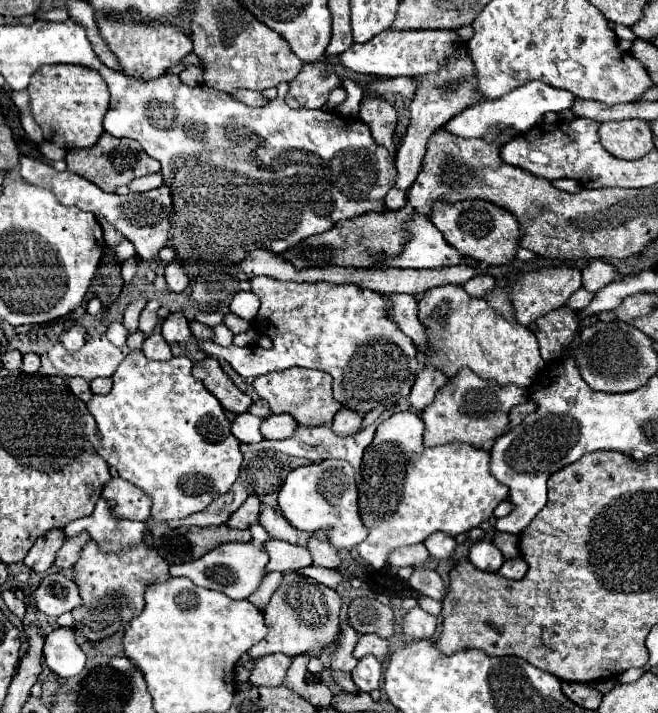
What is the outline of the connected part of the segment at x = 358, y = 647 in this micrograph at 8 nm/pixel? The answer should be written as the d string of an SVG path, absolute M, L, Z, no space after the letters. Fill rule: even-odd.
M365 634L365 636L361 636L359 642L355 644L353 656L359 660L359 658L363 658L363 656L367 656L367 654L373 654L375 658L383 660L383 658L387 656L387 652L389 652L389 642L387 642L387 640L379 638L379 636L375 636L375 634Z

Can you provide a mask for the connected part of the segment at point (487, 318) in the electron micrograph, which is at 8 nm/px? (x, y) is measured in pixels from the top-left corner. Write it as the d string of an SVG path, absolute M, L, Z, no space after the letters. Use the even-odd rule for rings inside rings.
M447 284L427 290L419 300L419 320L427 332L427 346L421 352L423 364L453 378L459 370L471 368L479 378L499 386L515 384L529 388L539 368L545 366L535 334L521 324L509 322L483 298L471 298L461 286Z

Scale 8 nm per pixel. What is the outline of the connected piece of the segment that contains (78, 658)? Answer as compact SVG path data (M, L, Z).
M57 628L45 638L45 664L59 678L77 676L85 666L85 654L75 642L73 628Z

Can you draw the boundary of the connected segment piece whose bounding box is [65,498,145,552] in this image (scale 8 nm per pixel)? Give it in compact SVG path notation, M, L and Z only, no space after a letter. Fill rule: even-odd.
M99 498L91 516L73 520L65 526L67 536L75 536L83 530L87 530L91 534L91 538L103 550L115 552L117 548L127 548L127 546L141 542L143 532L145 532L145 522L131 522L131 520L113 518L107 500Z

